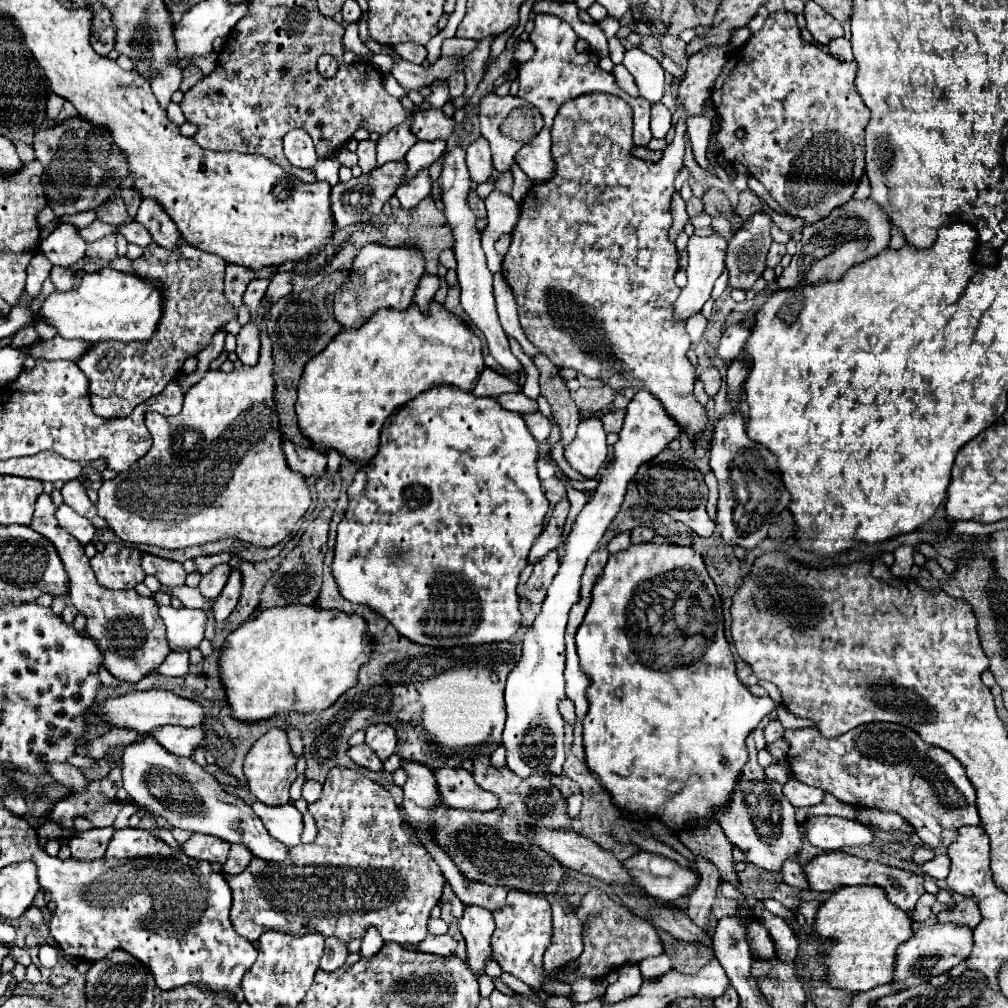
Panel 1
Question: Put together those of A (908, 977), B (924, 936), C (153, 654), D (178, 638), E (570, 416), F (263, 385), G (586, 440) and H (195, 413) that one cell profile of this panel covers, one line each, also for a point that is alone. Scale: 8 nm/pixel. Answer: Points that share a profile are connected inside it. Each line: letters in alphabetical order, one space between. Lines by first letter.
A B
C
D
E
F H
G

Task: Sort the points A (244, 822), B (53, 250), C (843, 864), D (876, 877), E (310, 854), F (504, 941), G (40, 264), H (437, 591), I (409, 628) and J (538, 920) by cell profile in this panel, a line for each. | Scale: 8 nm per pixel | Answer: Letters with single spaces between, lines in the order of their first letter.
A
B
C D
E
F J
G
H I

